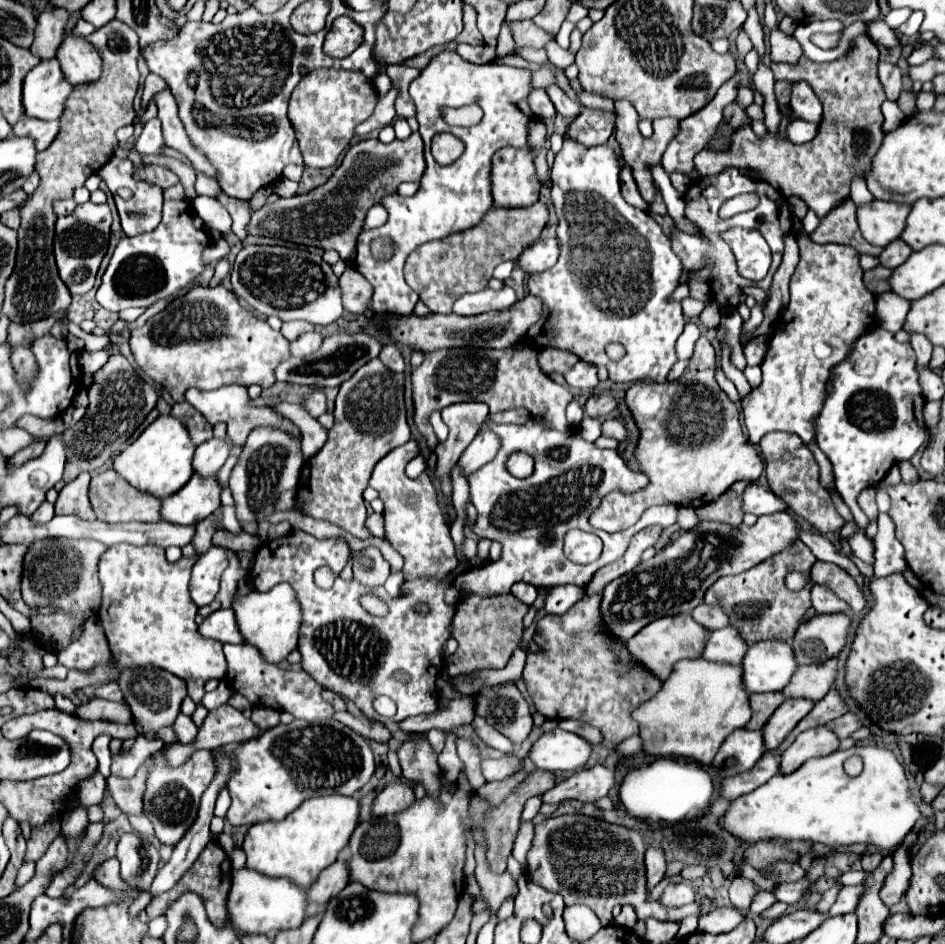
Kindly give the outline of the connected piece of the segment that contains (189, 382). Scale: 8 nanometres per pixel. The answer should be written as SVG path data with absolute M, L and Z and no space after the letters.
M218 284L216 288L198 286L186 296L174 300L170 306L166 306L164 312L152 316L142 328L134 330L128 344L138 368L144 370L156 384L164 386L174 402L184 402L184 392L188 388L216 390L226 384L258 384L262 388L270 388L276 382L274 368L284 358L290 358L290 342L280 332L272 330L266 320L256 318L252 312L242 308L238 298L222 284Z

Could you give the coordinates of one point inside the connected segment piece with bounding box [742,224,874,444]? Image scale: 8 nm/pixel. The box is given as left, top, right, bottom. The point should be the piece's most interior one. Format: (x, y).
(829, 308)

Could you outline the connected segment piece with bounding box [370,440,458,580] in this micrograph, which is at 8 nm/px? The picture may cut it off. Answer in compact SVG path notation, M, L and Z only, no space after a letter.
M414 440L388 452L374 468L370 486L378 490L384 502L386 520L386 540L404 556L404 576L406 580L416 578L442 578L458 566L454 542L450 538L450 526L446 522L444 510L436 500L436 488L430 480L430 471L425 470L416 480L404 474L406 464L418 454Z

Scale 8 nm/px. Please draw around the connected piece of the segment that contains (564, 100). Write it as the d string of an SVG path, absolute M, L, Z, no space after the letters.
M552 84L552 86L548 86L546 88L546 94L550 96L550 100L552 100L552 104L556 106L556 110L564 116L564 118L574 118L576 114L580 114L580 104L576 104L574 100L570 100L566 94L564 94L564 90L560 90L556 84Z

